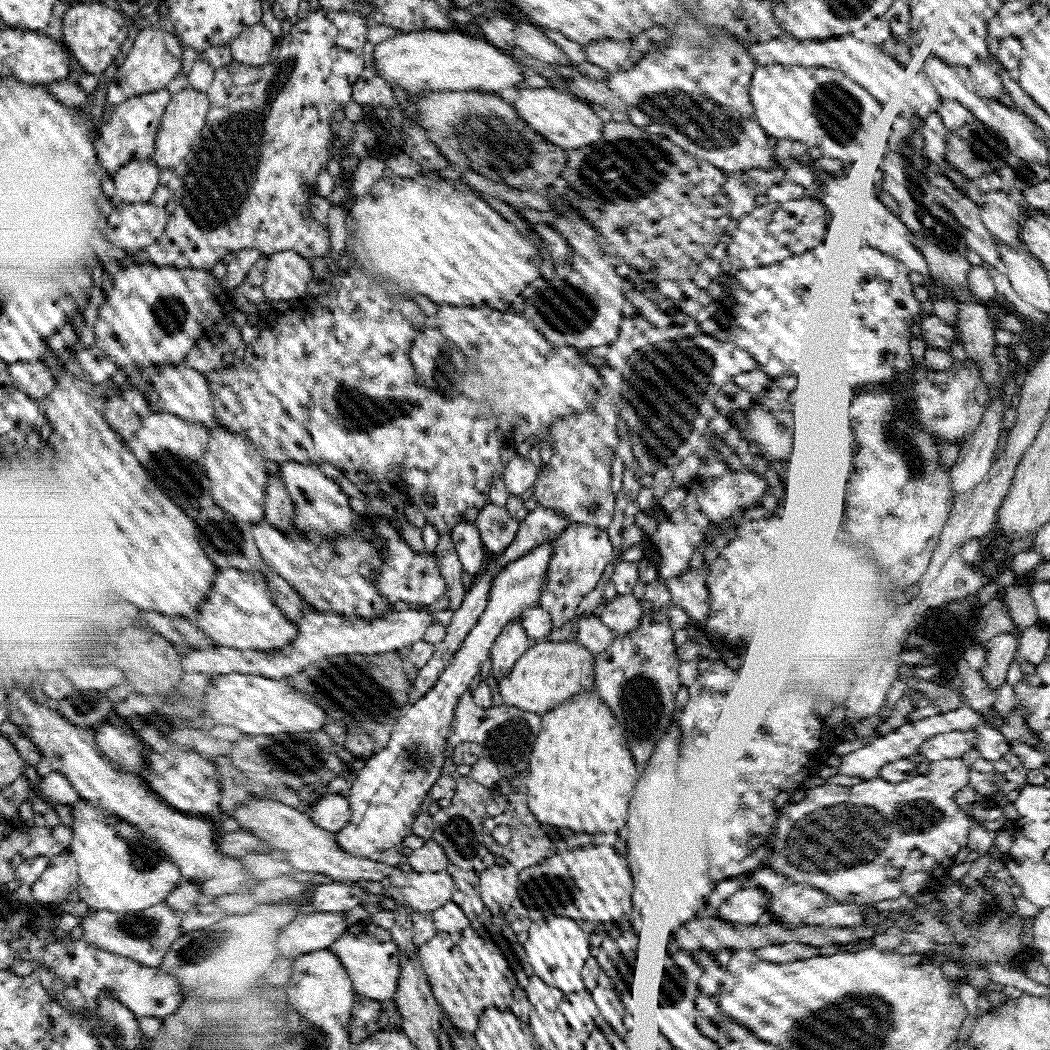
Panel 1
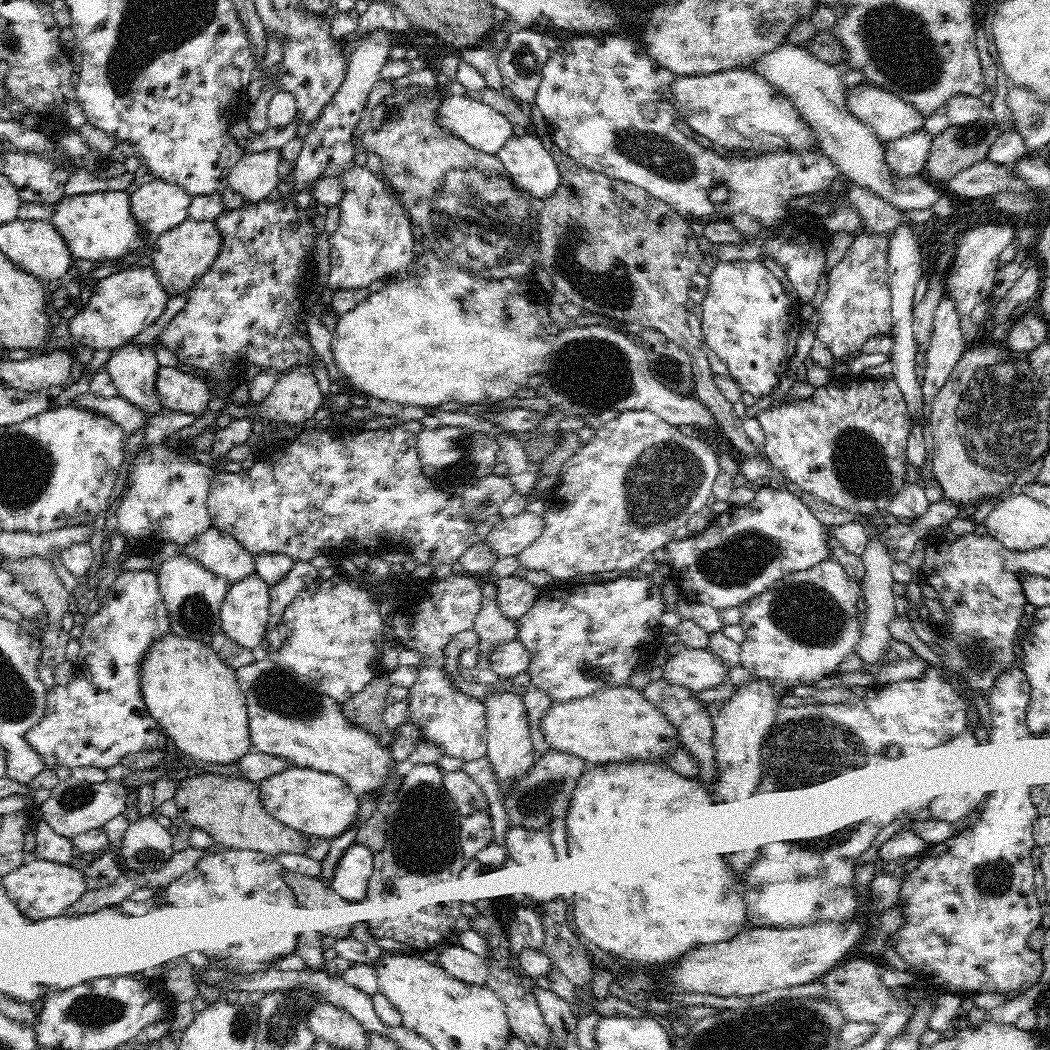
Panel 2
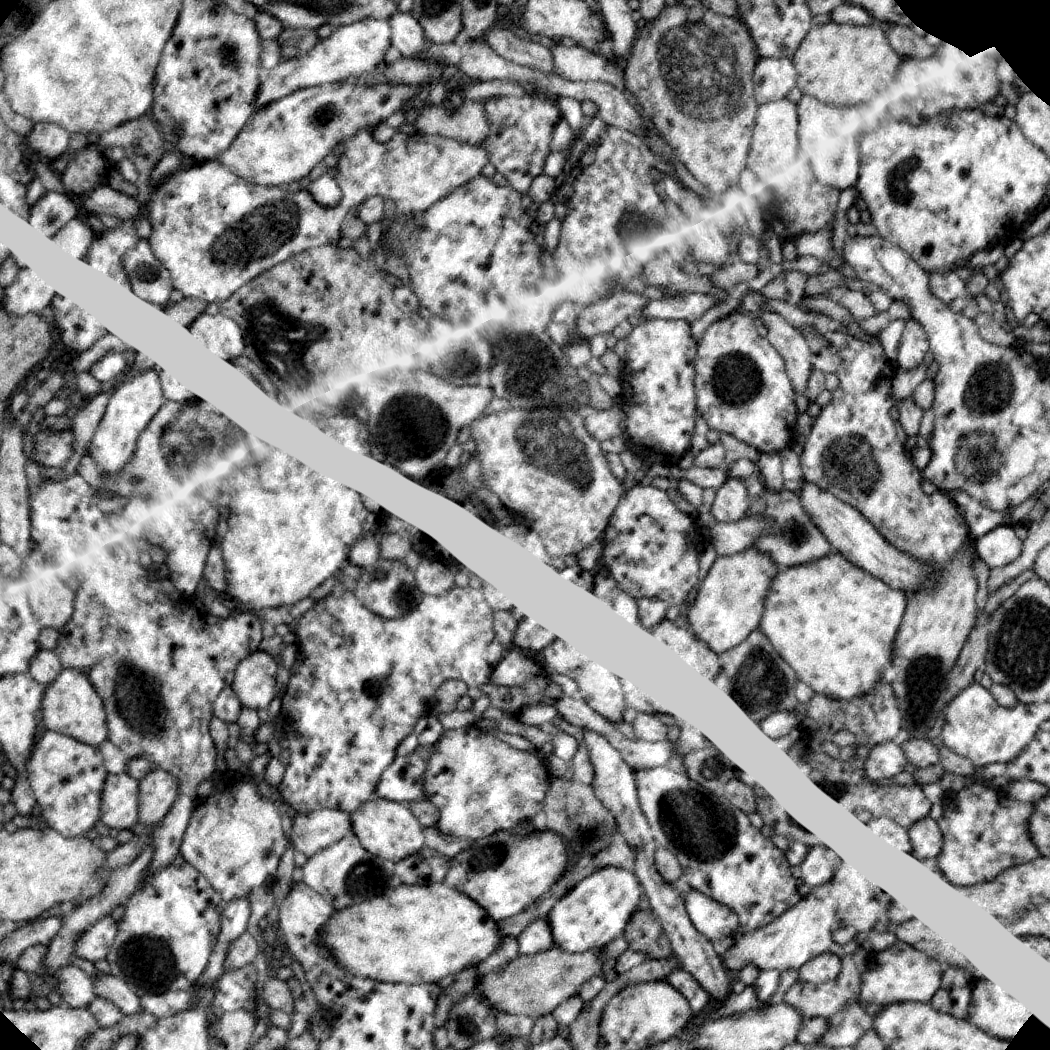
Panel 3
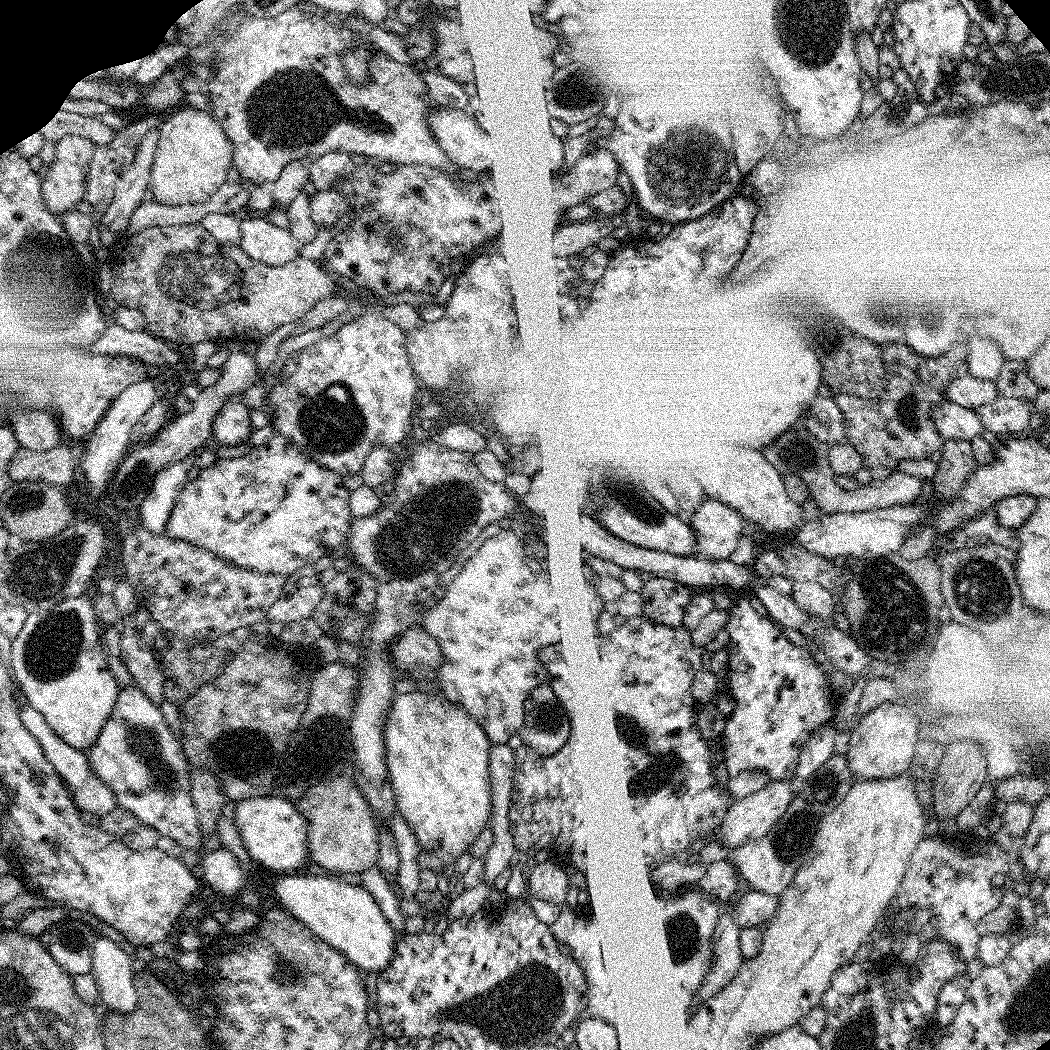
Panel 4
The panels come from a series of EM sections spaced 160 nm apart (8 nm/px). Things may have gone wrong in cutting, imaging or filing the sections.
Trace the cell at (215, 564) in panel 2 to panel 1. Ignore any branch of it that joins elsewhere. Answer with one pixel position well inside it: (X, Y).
(181, 392)

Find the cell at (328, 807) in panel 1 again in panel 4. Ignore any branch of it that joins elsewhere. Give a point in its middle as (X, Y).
(1012, 511)

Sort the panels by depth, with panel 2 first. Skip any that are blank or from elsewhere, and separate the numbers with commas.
2, 3, 1, 4

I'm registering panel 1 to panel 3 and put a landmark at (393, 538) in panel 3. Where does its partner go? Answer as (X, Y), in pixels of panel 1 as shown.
(491, 343)

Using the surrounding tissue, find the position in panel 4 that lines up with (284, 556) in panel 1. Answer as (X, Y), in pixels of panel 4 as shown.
(807, 740)

